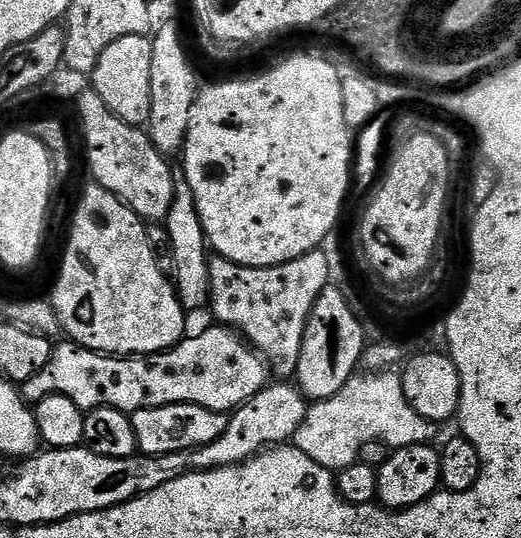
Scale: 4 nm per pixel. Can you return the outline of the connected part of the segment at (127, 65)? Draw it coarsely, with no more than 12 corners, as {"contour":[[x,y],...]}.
{"contour":[[116,38],[92,91],[126,124],[152,110],[152,39]]}

